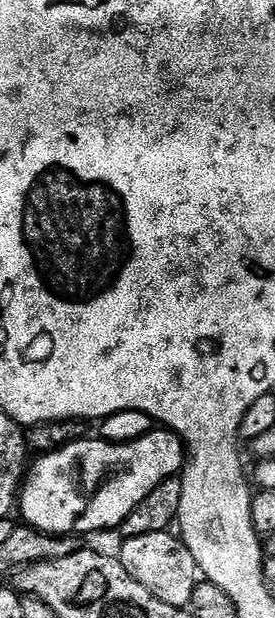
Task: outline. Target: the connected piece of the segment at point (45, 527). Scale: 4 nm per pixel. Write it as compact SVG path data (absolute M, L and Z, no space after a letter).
M164 427L154 428L147 435L122 445L100 439L89 440L70 441L52 453L38 456L37 462L28 466L27 476L19 490L19 513L21 509L20 520L29 528L53 537L116 530L127 519L127 515L131 515L131 511L135 511L135 507L139 507L139 503L143 503L143 499L147 499L147 495L159 487L159 483L180 474L187 456L181 438Z

